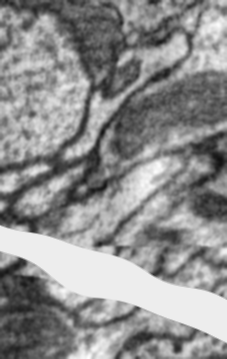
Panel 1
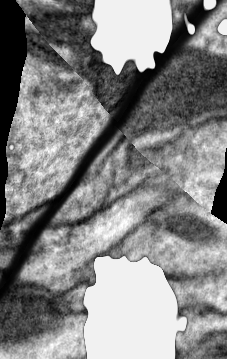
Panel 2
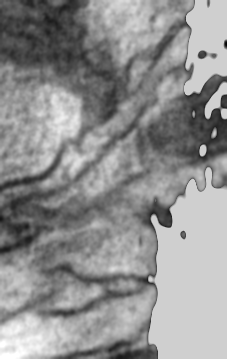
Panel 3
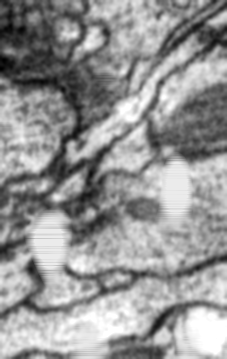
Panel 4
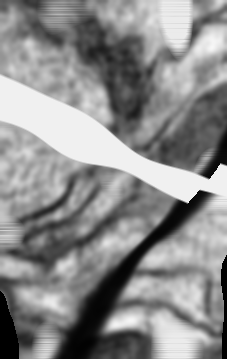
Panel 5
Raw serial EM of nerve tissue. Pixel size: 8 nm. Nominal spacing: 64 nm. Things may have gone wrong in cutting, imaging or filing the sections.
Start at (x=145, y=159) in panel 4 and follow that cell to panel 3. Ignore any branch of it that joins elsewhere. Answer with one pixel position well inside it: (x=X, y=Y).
(x=122, y=161)

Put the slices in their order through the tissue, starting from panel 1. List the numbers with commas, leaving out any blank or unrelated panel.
1, 2, 5, 3, 4

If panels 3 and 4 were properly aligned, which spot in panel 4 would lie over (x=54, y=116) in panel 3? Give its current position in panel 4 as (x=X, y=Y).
(x=52, y=115)

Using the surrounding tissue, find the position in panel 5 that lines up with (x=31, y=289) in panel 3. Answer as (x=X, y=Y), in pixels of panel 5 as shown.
(x=53, y=319)

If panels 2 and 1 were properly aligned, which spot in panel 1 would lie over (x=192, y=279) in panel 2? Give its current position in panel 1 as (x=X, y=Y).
(x=225, y=258)

